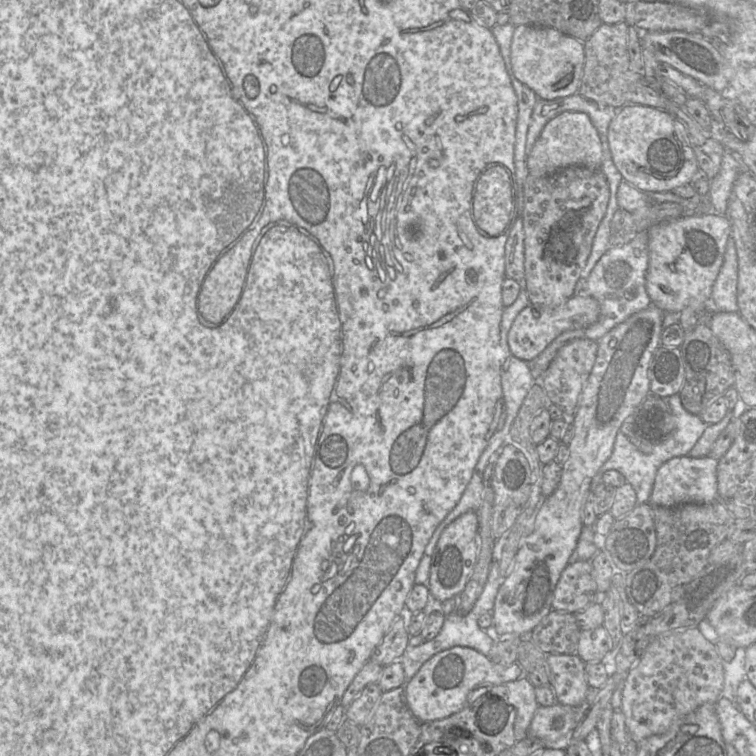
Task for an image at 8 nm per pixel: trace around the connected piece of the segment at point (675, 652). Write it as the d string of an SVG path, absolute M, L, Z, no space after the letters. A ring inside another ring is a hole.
M688 628L666 633L655 638L623 682L621 712L630 737L639 744L652 735L666 733L675 721L706 703L715 704L724 687L723 661L715 642L710 642L698 628Z

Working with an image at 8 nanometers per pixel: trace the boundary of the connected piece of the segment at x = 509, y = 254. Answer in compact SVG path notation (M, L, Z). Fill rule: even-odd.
M518 217L512 225L505 243L505 276L522 283L525 278L524 271L524 228L523 218Z

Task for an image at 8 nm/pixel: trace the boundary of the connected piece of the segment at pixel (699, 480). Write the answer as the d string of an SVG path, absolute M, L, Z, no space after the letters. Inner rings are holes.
M681 456L669 460L657 471L649 502L652 506L674 507L685 503L708 504L720 501L717 466L718 460L709 456L701 458Z

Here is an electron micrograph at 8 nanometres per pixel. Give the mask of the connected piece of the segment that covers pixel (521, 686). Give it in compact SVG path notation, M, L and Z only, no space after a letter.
M519 679L504 684L508 691L508 699L516 710L514 737L521 741L528 737L528 728L539 707L535 687L527 679Z

